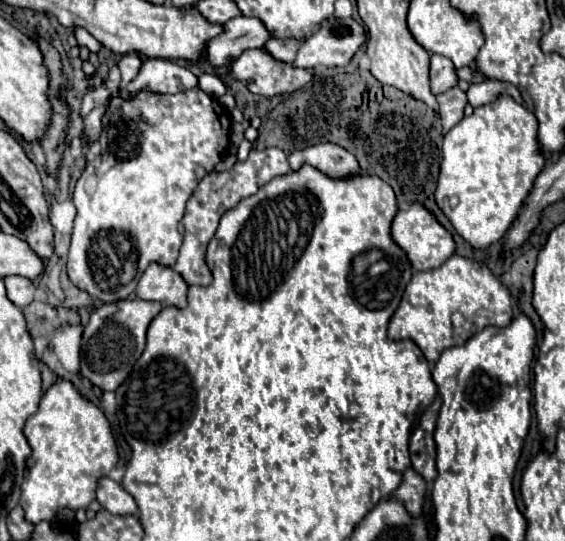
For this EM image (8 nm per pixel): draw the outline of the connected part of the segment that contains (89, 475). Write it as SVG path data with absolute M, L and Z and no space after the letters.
M57 381L41 399L39 409L23 427L31 457L21 483L19 505L33 525L55 519L63 509L85 509L95 499L97 479L109 475L117 465L117 445L109 423L99 407L83 399L69 381Z

